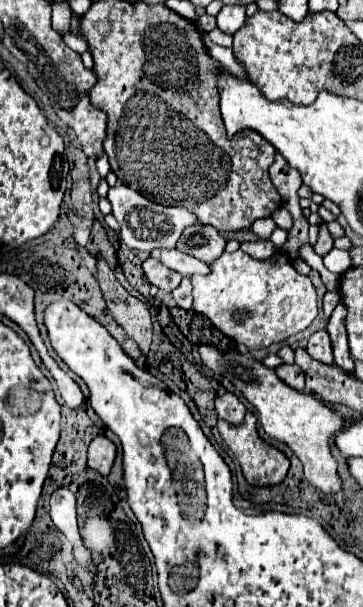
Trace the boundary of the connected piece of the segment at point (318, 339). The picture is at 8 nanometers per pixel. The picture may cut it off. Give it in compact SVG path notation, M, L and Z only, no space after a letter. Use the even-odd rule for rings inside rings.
M317 330L309 338L307 350L315 360L321 360L325 364L333 364L333 348L331 348L331 338L329 338L327 330Z

